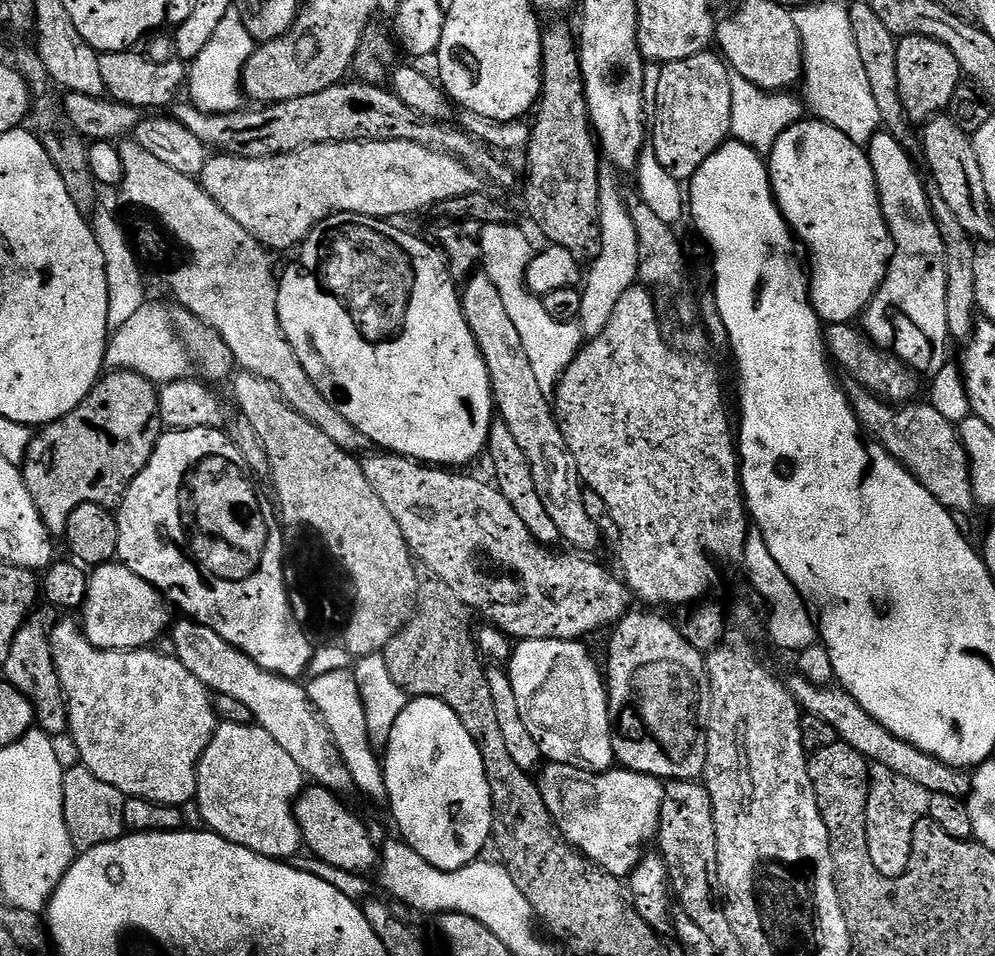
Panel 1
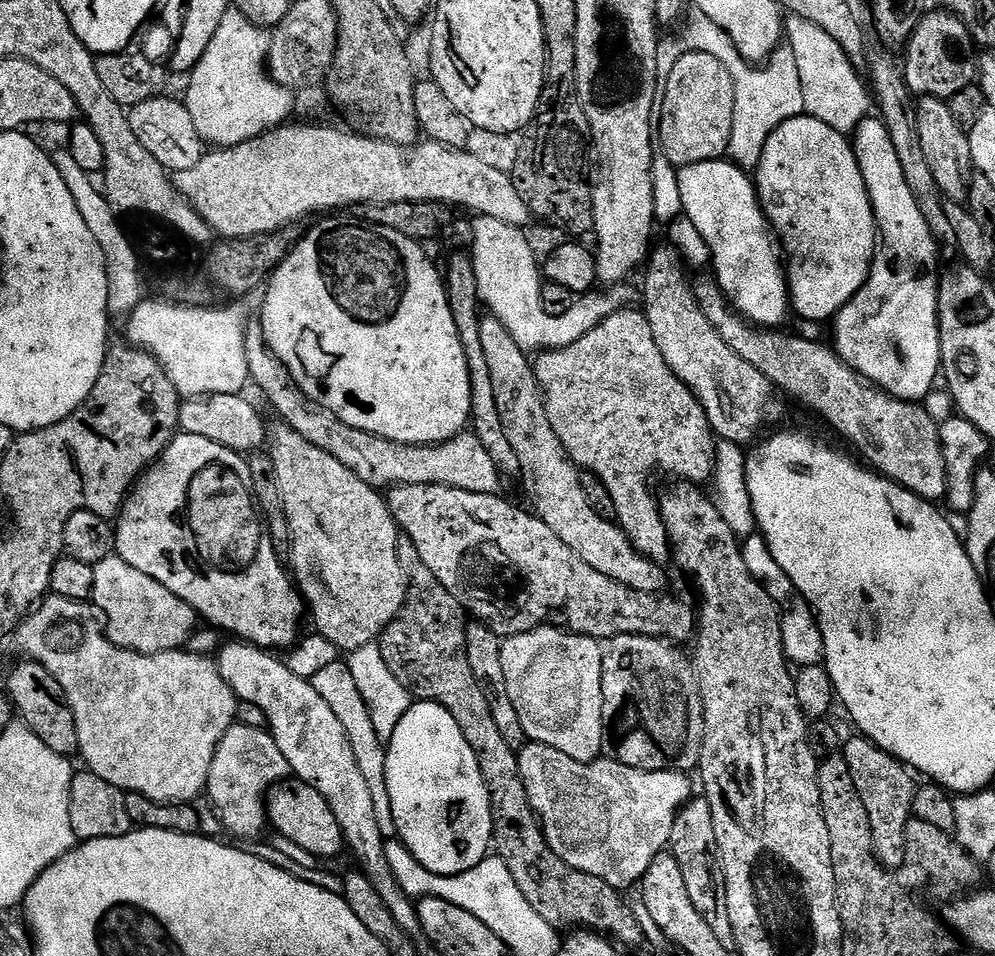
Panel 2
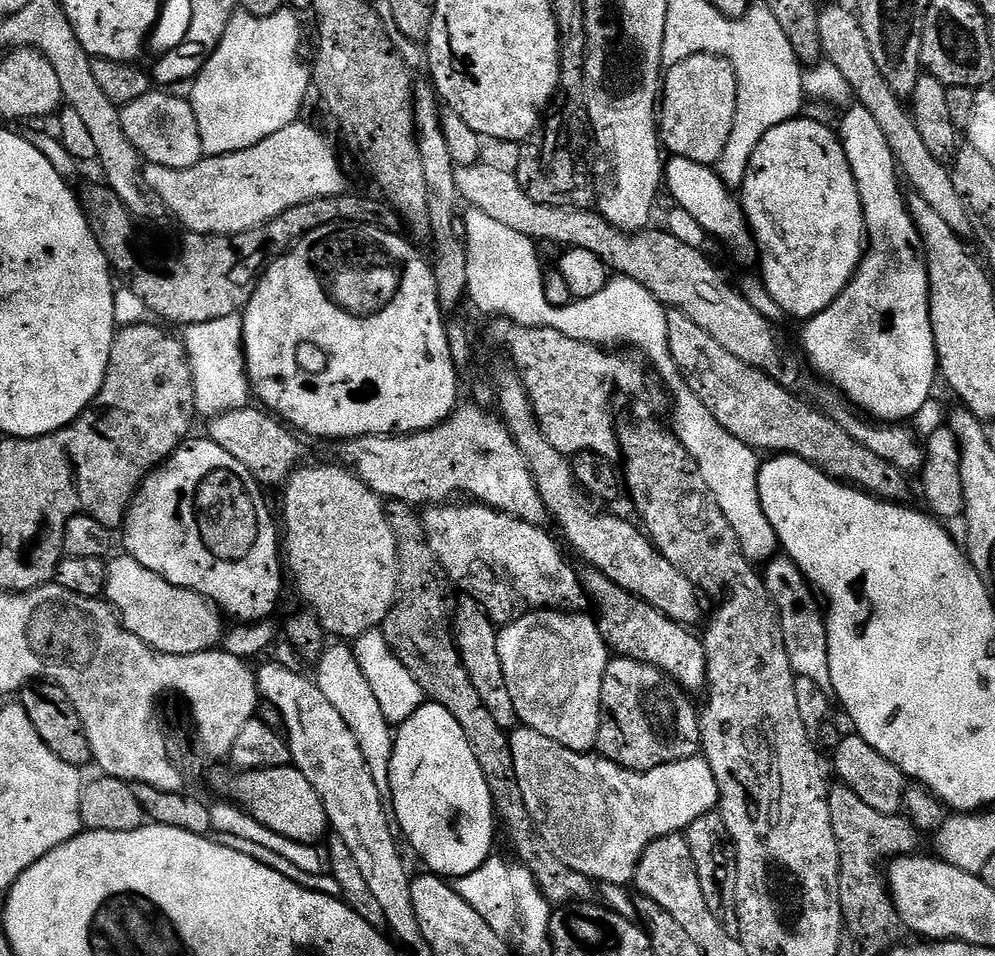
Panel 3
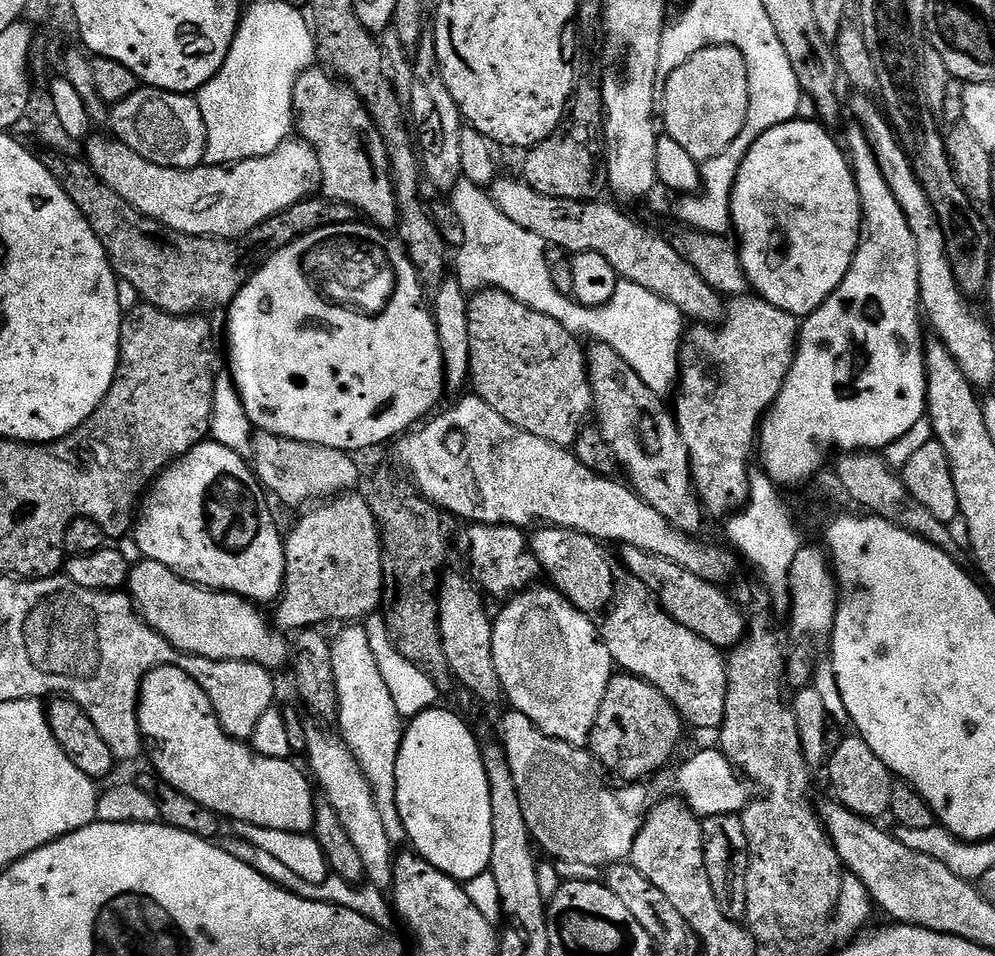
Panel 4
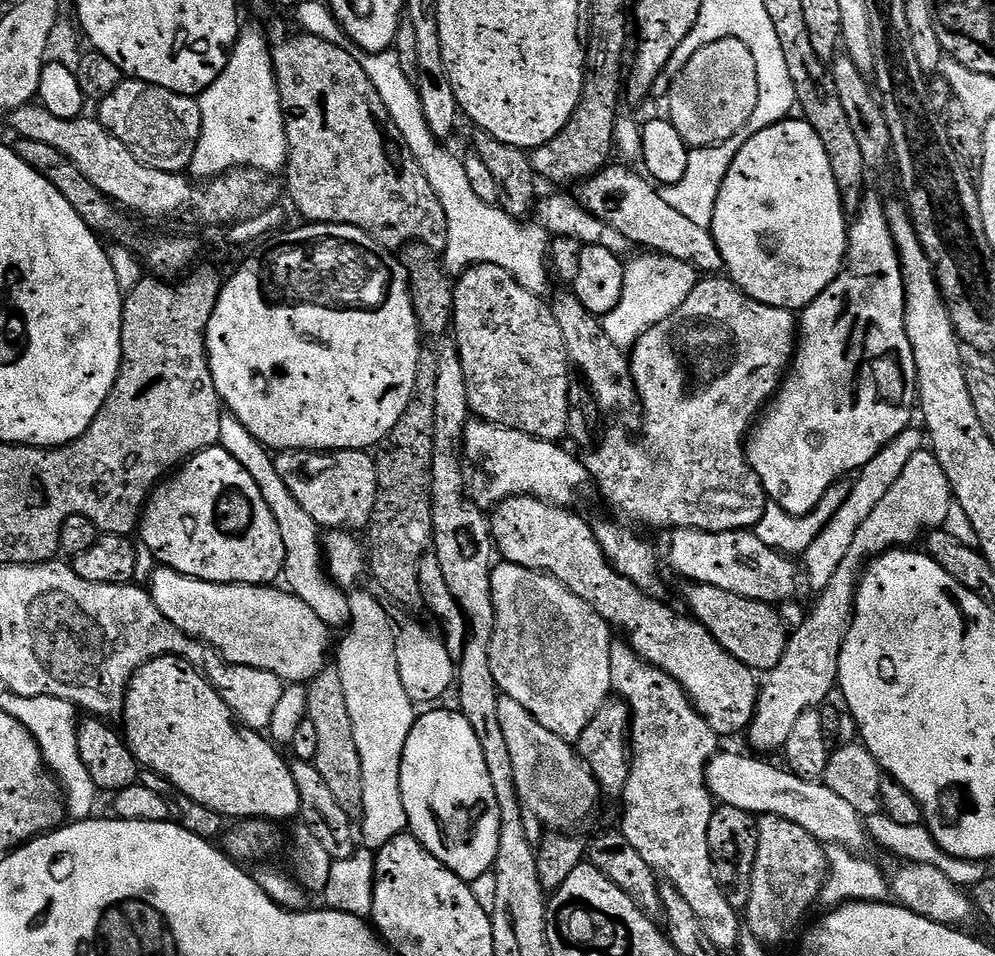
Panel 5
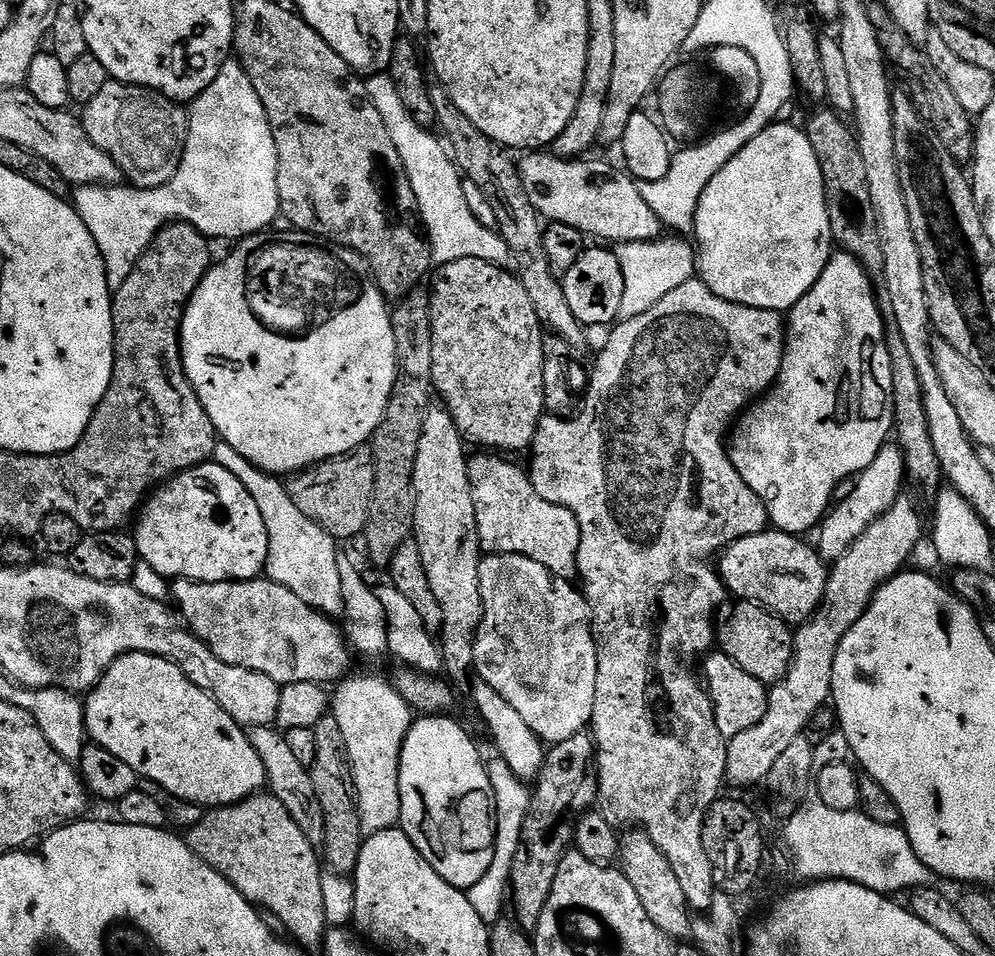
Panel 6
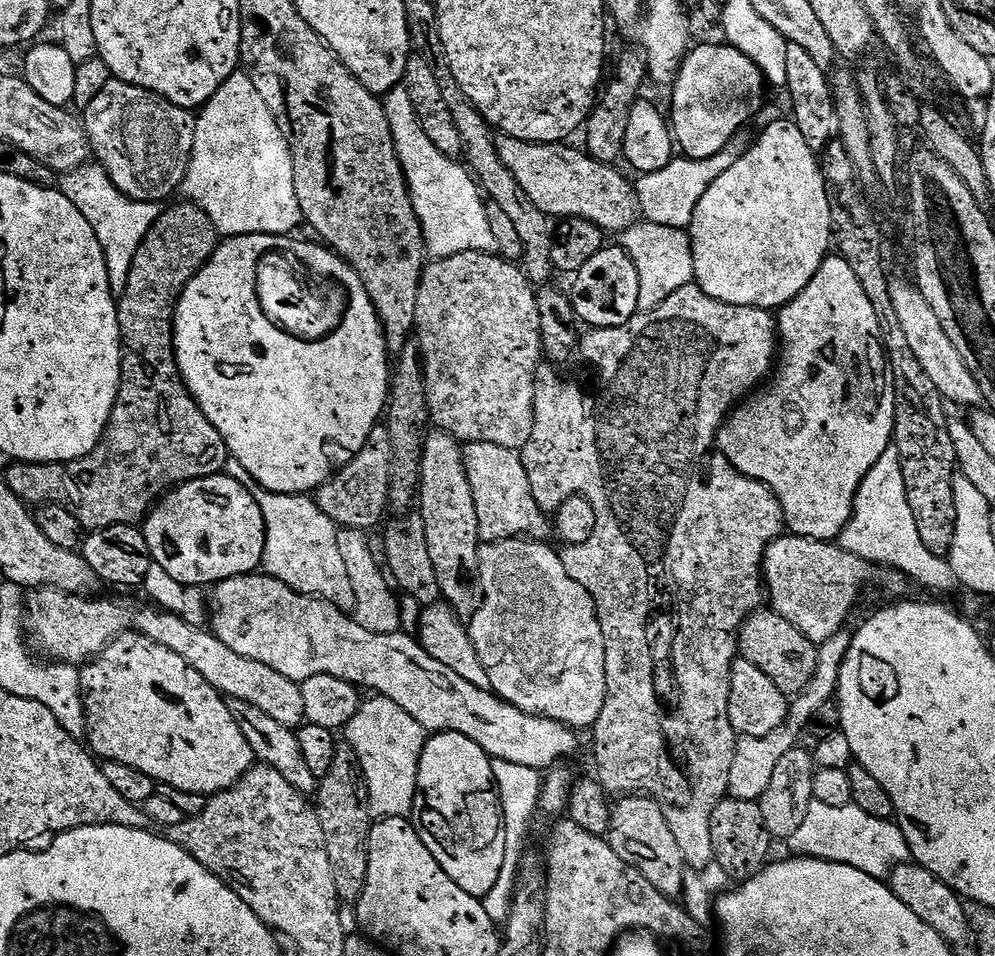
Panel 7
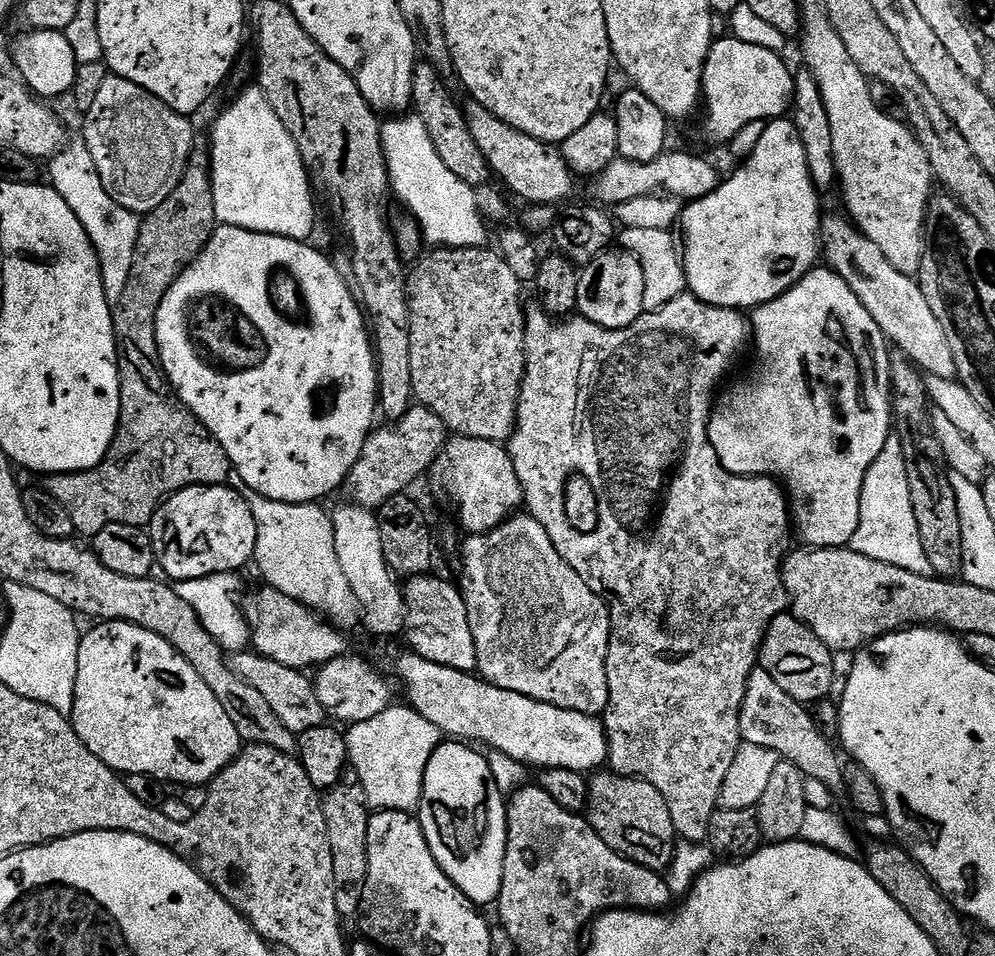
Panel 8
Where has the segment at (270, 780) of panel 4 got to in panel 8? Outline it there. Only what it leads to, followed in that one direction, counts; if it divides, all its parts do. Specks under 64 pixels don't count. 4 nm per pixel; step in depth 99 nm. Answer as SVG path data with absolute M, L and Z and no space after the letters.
M106 620L80 637L78 678L70 723L78 738L117 774L146 774L175 786L211 785L212 780L242 751L242 741L230 714L202 682L198 670L158 634L125 620Z

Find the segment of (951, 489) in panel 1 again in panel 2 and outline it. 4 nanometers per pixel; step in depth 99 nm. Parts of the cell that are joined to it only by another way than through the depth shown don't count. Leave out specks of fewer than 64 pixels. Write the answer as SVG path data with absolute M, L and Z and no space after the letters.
M715 279L695 281L694 295L706 318L710 318L710 326L714 326L718 334L722 334L722 342L726 342L726 346L730 346L734 354L738 354L745 362L750 362L754 370L762 370L762 374L766 374L766 378L771 384L775 384L785 397L793 396L794 399L801 400L802 403L813 408L846 443L853 444L857 448L855 451L861 457L864 455L863 459L881 476L918 494L923 500L940 502L947 497L948 478L944 447L940 441L940 425L934 422L934 418L930 418L930 414L926 414L923 403L899 400L889 392L883 392L881 388L871 384L865 376L856 373L841 356L837 355L835 347L827 343L806 341L805 338L795 334L787 336L786 333L780 332L784 330L769 330L750 323L728 303L728 297L724 295Z

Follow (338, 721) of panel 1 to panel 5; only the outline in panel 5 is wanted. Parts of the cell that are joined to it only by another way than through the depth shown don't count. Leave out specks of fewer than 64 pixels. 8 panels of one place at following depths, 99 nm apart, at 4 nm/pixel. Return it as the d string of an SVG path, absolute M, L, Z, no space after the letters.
M357 591L350 599L352 622L343 633L344 641L339 641L334 652L334 667L341 675L343 689L346 694L346 705L353 722L354 740L358 754L361 756L361 780L364 783L364 824L363 847L377 853L390 838L405 835L408 826L408 815L402 806L400 793L400 763L406 746L406 738L410 738L410 730L418 719L417 705L406 694L406 686L402 686L402 678L398 674L398 658L396 657L396 632L388 612L368 592Z

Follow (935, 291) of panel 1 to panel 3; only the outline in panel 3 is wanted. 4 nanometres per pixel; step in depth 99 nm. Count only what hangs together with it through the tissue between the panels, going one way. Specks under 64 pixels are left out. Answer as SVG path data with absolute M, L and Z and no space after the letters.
M853 103L848 110L840 120L838 135L840 145L846 150L846 158L858 186L858 198L862 202L866 251L860 257L860 265L856 267L846 290L842 290L842 294L838 294L838 298L826 306L826 310L803 325L804 356L809 366L824 379L821 381L830 381L831 387L853 408L877 422L908 422L916 417L927 400L933 399L932 387L936 380L938 384L934 330L928 301L928 258L912 215L908 212L906 192L898 175L896 159L890 150L890 142L886 142L886 134L882 134L878 122L870 115L870 110L866 110L866 106Z

